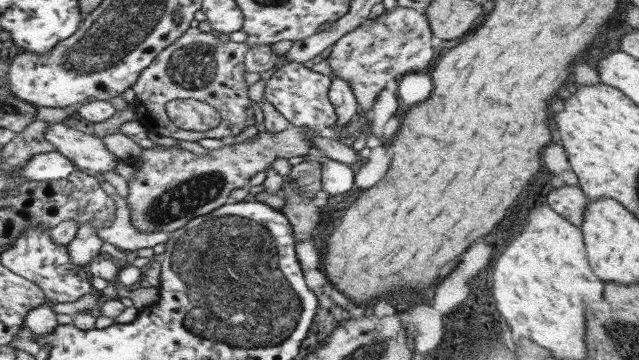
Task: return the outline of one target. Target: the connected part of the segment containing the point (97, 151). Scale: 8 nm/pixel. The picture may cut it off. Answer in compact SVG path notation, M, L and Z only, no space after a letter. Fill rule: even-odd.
M61 122L50 125L45 137L47 148L64 153L77 168L87 168L99 174L116 170L118 161L123 162L108 149L106 139L69 128Z

